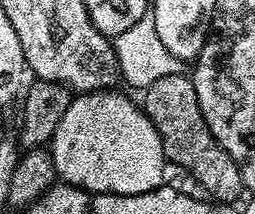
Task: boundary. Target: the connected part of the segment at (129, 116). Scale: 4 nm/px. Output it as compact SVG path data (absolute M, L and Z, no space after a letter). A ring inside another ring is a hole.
M110 89L108 91L87 91L73 97L70 104L67 105L67 111L63 114L63 119L59 121L58 128L55 129L51 140L53 164L57 170L57 177L60 182L69 183L72 187L78 187L84 191L91 191L95 195L138 195L139 193L153 191L166 182L165 167L167 168L167 160L163 153L163 141L159 137L155 125L151 125L151 121L146 117L144 110L142 110L138 104L136 107L127 96L120 95L119 92L120 90L117 89Z

